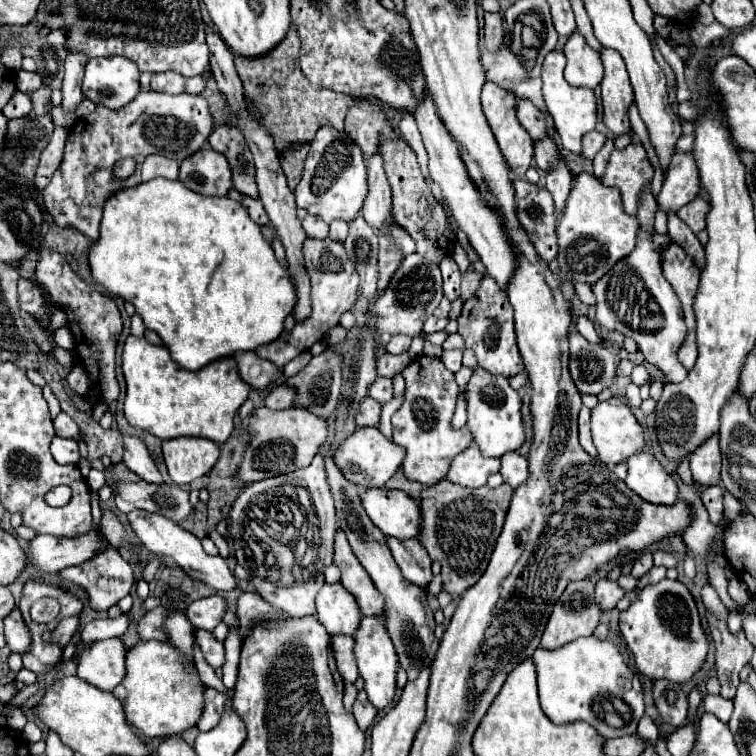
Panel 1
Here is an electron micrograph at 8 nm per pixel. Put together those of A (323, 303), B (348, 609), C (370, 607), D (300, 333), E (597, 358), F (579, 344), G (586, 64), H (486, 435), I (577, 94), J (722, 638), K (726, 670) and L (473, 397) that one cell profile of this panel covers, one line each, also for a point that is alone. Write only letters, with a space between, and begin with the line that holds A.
A D
B
C
E F
G
H L
I
J K

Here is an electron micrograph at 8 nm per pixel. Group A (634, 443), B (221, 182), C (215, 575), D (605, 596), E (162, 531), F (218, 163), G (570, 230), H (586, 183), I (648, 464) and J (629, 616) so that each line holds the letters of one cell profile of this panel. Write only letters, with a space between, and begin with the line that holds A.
A
B F
C E
D
G H
I
J

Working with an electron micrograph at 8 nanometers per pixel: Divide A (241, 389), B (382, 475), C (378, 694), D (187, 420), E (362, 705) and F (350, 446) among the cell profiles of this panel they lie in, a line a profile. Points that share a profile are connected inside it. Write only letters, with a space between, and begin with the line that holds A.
A D
B F
C
E

